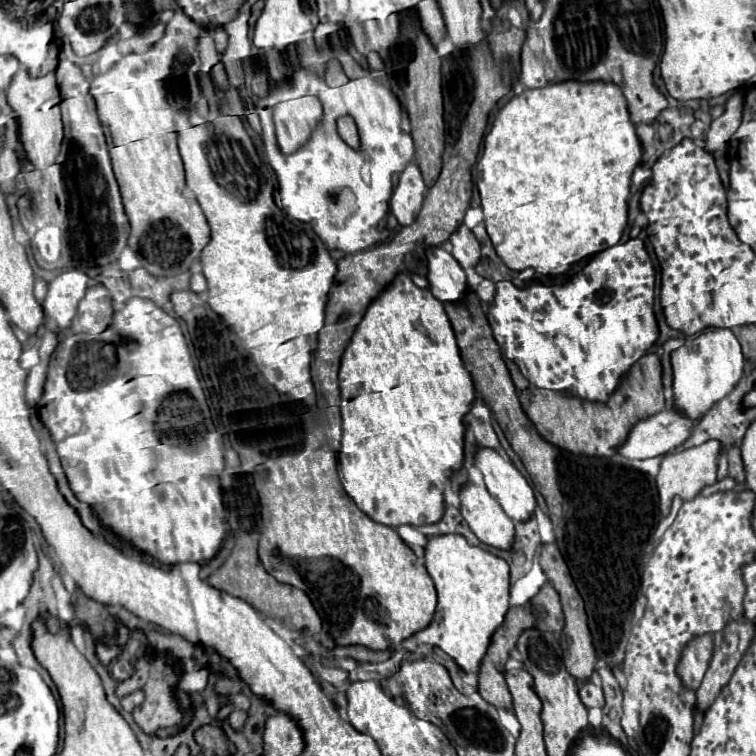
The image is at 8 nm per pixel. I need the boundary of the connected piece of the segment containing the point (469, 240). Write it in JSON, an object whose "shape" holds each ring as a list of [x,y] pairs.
{"shape":[[[459,226],[449,240],[453,244],[451,254],[463,268],[477,264],[477,240],[469,228]]]}

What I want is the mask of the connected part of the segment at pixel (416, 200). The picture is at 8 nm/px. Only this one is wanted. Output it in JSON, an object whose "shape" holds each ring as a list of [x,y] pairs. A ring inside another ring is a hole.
{"shape":[[[409,162],[407,168],[401,172],[399,176],[399,184],[393,190],[391,196],[391,212],[397,216],[401,226],[411,224],[423,204],[423,196],[425,196],[425,182],[423,182],[423,174],[419,170],[419,166],[415,162]]]}

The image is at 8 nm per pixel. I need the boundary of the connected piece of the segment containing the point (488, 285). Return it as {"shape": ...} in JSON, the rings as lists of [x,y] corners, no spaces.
{"shape":[[[483,280],[479,286],[477,286],[477,296],[485,302],[485,304],[493,304],[493,298],[495,298],[495,292],[497,292],[497,286],[493,280]]]}

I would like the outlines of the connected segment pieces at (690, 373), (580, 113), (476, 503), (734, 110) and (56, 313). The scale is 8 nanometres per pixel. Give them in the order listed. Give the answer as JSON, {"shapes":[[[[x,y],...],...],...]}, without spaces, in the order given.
{"shapes":[[[[711,328],[701,332],[695,338],[689,338],[687,344],[673,354],[673,391],[676,397],[675,406],[689,412],[693,418],[701,418],[717,399],[717,390],[727,388],[727,394],[737,382],[731,378],[743,376],[743,350],[737,336],[729,328]]],[[[561,82],[557,86],[545,86],[545,88],[535,88],[535,90],[525,90],[519,96],[513,96],[497,114],[493,128],[485,136],[483,142],[483,156],[477,162],[479,178],[477,178],[477,188],[481,194],[481,208],[485,214],[485,226],[487,234],[499,254],[499,258],[515,272],[533,268],[541,276],[559,276],[571,270],[579,260],[593,256],[601,250],[607,250],[615,246],[629,220],[629,186],[631,186],[631,174],[641,162],[641,142],[637,138],[635,126],[629,120],[629,110],[627,110],[627,100],[621,92],[619,86],[615,84],[605,84],[605,82],[591,82],[591,84],[579,84],[579,82]]],[[[469,482],[459,496],[461,514],[473,534],[487,546],[493,546],[497,550],[513,550],[515,522],[503,512],[487,488]]],[[[735,92],[725,104],[725,114],[711,122],[711,128],[705,138],[705,150],[709,154],[713,154],[715,150],[723,150],[727,146],[729,138],[741,124],[741,110],[743,110],[743,96],[741,92]]],[[[67,270],[49,282],[47,296],[43,300],[45,314],[57,322],[59,328],[69,328],[77,312],[79,300],[85,296],[89,276],[83,270]]]]}

